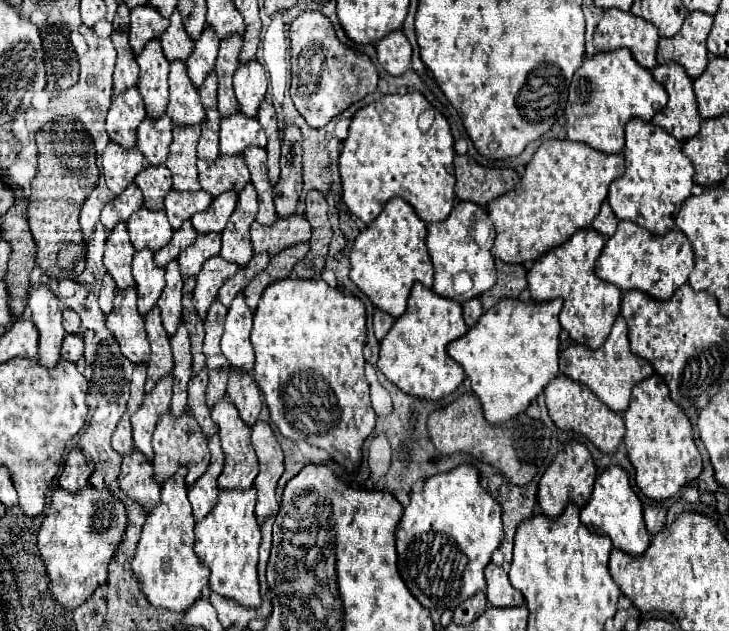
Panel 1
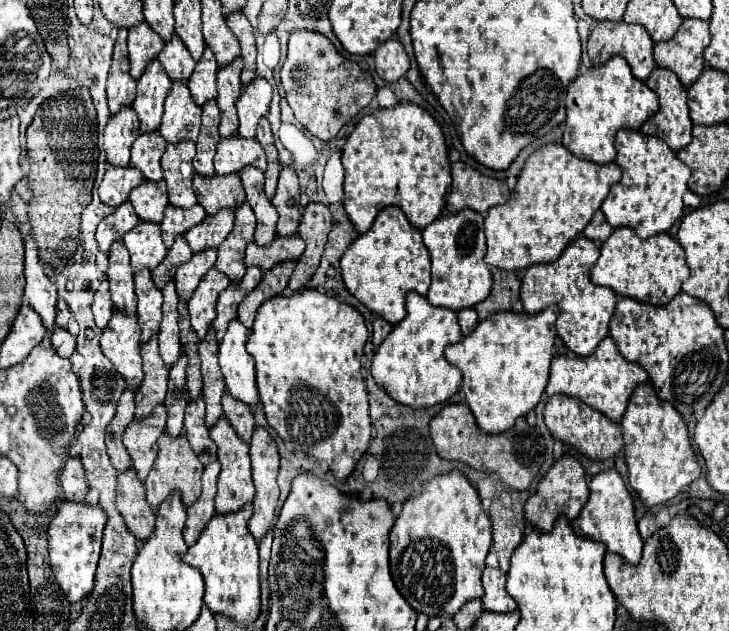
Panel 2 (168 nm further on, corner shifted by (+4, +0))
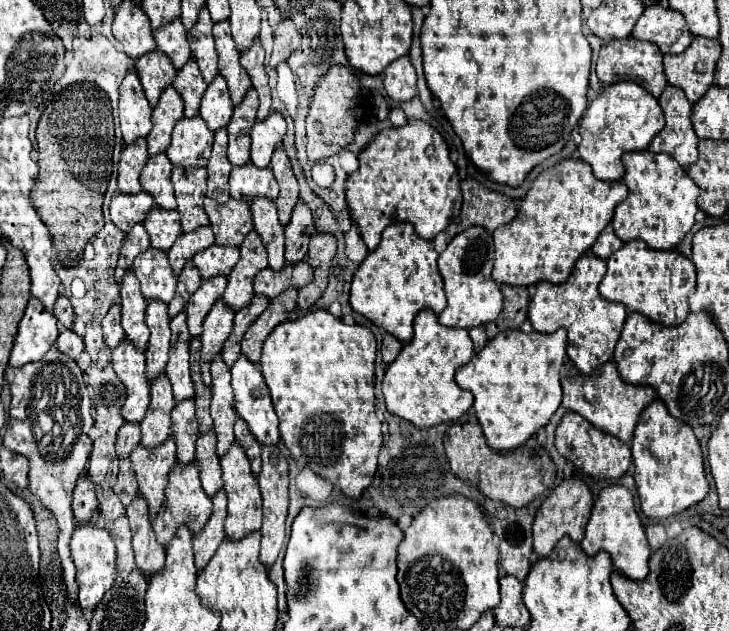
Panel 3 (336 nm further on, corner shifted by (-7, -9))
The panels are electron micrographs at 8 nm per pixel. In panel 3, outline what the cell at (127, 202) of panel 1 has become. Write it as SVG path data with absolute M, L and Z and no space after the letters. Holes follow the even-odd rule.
M134 225L132 233L128 233L128 237L124 237L122 243L122 251L120 251L120 259L118 259L118 267L116 267L116 281L120 283L124 273L128 269L132 269L132 261L144 253L150 247L150 237L144 229L144 225Z

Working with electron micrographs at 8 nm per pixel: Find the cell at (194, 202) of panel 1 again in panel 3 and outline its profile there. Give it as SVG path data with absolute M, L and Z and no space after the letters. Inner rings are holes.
M210 227L196 229L196 233L182 233L176 239L176 245L168 251L168 259L170 259L170 267L174 269L174 275L178 277L186 261L190 261L196 253L208 249L212 243L214 243L214 237Z

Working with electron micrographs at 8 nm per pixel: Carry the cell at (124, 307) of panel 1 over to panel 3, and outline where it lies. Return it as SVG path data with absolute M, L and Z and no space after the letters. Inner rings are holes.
M124 339L112 351L112 363L118 379L126 387L126 401L120 409L124 421L140 423L150 405L150 383L146 379L146 355L136 351L128 339Z

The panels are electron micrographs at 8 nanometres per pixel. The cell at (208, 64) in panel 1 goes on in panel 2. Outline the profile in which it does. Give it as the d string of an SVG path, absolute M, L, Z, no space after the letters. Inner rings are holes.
M205 48L201 60L197 62L187 86L191 90L191 96L197 106L203 106L205 100L211 100L217 96L215 88L215 74L217 74L217 60L209 48Z

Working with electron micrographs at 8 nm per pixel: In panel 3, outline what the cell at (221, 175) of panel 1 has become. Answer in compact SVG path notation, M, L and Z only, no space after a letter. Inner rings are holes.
M206 197L204 211L210 219L216 245L242 245L244 237L252 231L252 215L246 201L230 199L228 203L220 205Z

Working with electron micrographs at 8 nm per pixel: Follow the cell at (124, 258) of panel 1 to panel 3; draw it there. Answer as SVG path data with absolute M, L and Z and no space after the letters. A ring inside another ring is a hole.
M130 271L124 275L120 283L120 295L122 295L122 327L126 333L126 339L136 345L138 351L146 351L148 345L148 327L144 321L144 311L146 311L146 301L140 293L140 283L136 281L136 275Z

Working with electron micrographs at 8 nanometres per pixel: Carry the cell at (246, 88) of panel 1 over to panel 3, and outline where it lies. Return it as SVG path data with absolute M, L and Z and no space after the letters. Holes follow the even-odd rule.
M270 113L266 121L256 121L252 127L252 163L268 167L272 153L282 145L286 135L286 121L280 113Z

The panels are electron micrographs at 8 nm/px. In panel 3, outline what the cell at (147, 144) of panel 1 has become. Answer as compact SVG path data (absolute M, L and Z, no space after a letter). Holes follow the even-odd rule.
M160 153L158 157L150 157L140 173L142 191L152 195L160 209L176 209L176 197L170 183L170 171L172 171L172 163L168 161L166 153Z

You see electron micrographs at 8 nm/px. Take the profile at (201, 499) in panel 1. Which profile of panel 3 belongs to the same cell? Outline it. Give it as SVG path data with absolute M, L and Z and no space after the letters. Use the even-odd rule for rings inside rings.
M220 489L212 501L214 501L214 511L212 511L210 521L206 523L206 529L202 529L202 533L194 535L194 565L198 571L202 571L208 565L208 561L216 553L218 545L226 539L226 533L224 533L224 519L226 519L224 491Z

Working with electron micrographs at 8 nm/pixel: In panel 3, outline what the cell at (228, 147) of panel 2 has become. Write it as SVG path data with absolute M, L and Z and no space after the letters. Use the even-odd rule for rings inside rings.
M252 163L234 167L230 173L230 195L234 199L252 201L256 197L278 199L278 183L270 169L256 169Z

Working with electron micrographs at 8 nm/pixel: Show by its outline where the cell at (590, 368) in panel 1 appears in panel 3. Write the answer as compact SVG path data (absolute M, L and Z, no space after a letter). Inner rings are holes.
M612 361L600 365L600 369L592 371L590 375L576 375L576 377L566 377L562 379L562 407L566 411L574 411L582 415L586 421L590 421L596 429L614 435L616 439L630 443L634 435L634 427L638 423L638 415L646 405L650 405L656 399L656 391L652 387L638 387L638 385L628 385L620 379L616 367Z

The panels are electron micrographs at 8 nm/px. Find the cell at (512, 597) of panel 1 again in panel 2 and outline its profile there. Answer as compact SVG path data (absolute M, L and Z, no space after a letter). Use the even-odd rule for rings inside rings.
M499 568L483 570L483 608L491 612L515 612L517 604L505 590L505 574Z

